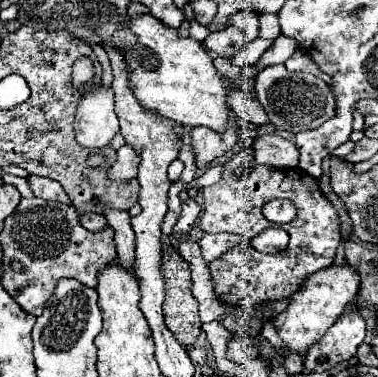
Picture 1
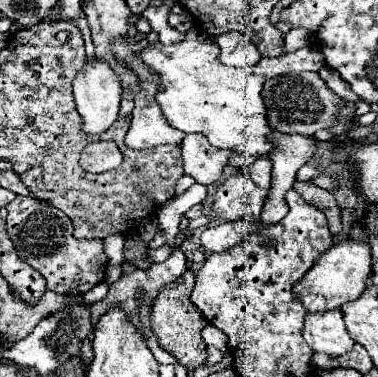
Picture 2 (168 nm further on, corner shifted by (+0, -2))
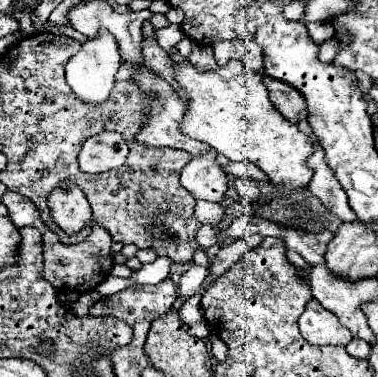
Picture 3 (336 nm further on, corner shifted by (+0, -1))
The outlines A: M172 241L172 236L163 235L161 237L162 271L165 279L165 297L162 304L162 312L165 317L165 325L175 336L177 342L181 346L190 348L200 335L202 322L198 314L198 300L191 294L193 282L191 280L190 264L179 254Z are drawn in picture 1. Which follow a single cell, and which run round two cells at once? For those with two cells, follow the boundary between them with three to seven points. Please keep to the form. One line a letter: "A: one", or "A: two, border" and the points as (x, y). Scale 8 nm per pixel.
A: one

